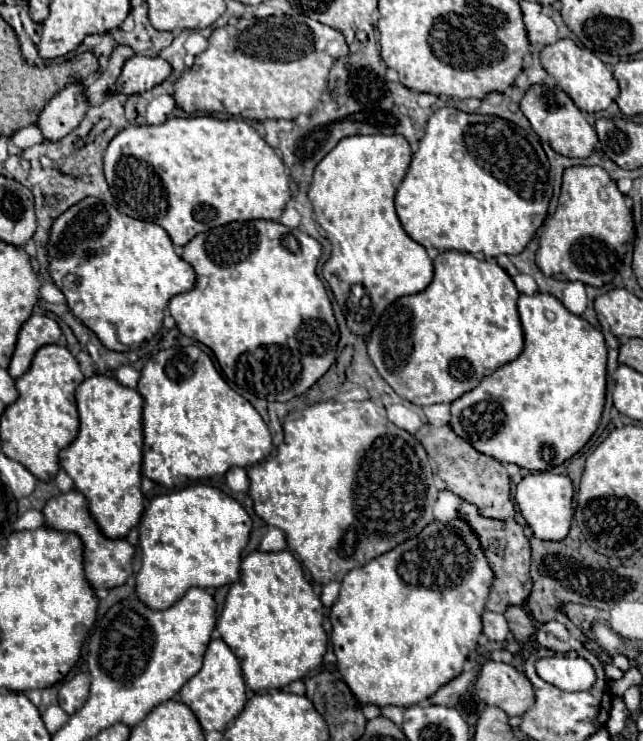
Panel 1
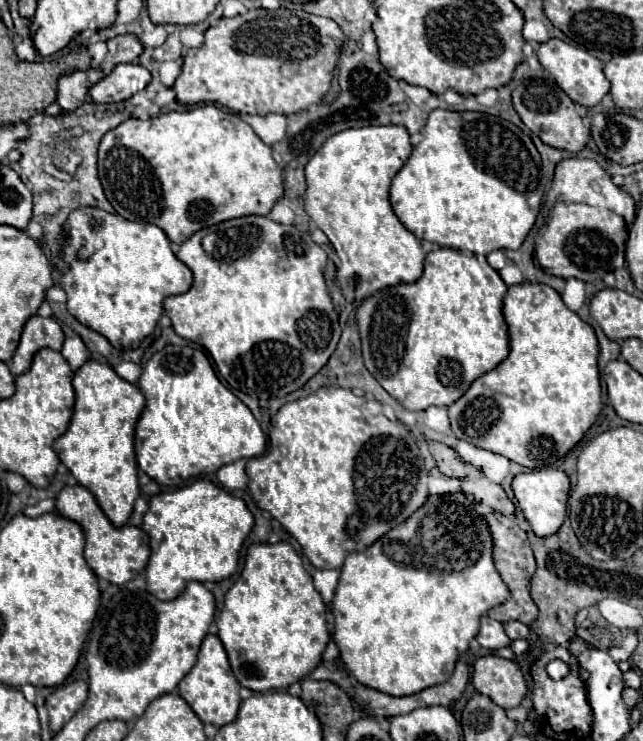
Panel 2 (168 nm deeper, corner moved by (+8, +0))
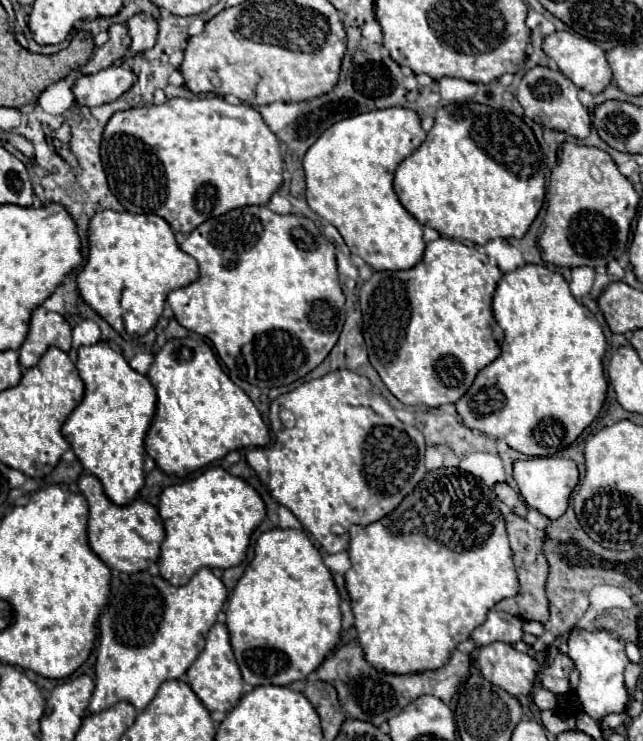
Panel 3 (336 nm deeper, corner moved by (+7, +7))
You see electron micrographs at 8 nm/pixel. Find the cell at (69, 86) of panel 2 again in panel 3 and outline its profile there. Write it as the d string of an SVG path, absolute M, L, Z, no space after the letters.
M114 23L108 27L108 35L110 39L96 49L94 57L80 69L82 75L92 75L98 73L110 65L114 65L116 61L120 61L122 57L126 57L128 49L130 49L130 35L128 35L128 27Z

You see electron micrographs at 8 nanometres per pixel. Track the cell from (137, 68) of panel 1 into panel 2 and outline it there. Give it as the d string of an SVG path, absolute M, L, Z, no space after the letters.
M117 64L115 70L101 78L91 90L91 98L97 104L109 102L123 102L131 98L131 94L141 92L151 82L151 72L141 64Z

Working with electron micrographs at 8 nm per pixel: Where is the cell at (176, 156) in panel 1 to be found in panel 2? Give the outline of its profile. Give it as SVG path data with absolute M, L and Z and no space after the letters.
M213 104L207 106L199 106L187 112L169 112L169 114L161 114L149 120L137 120L137 118L129 118L123 124L119 124L117 128L109 130L99 146L99 180L103 184L105 196L111 202L111 206L115 208L115 212L127 220L135 220L135 222L149 222L159 226L167 238L175 244L185 242L193 232L209 228L213 224L231 220L231 218L241 218L241 216L249 216L249 214L259 214L259 216L267 216L273 208L273 204L283 196L283 174L277 168L277 162L271 156L271 148L263 142L259 142L259 136L251 130L251 126L247 126L247 122L243 122L237 114L233 112L225 112Z

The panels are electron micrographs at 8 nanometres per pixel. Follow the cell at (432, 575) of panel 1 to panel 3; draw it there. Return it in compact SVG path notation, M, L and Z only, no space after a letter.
M440 467L434 471L428 471L424 475L424 479L414 487L412 493L408 493L402 503L386 517L382 517L376 523L370 525L352 525L350 527L350 561L352 567L346 573L346 589L350 593L352 599L352 613L356 617L356 631L358 631L358 641L366 653L368 663L372 663L374 667L380 667L380 671L388 671L388 673L416 673L416 671L430 671L430 669L438 669L444 663L448 663L448 655L456 649L458 643L466 641L470 637L470 633L484 623L488 609L492 609L498 601L506 599L506 597L514 597L520 589L518 577L516 577L516 569L514 569L514 561L512 561L512 549L508 545L508 535L506 535L506 523L504 517L498 509L498 499L492 491L492 487L484 485L482 479L462 471L460 467Z

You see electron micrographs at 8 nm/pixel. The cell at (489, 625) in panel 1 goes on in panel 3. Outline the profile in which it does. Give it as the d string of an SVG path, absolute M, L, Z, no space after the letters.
M488 611L486 621L472 631L472 641L478 645L488 645L494 641L506 641L506 643L516 643L524 635L522 631L522 621L514 615L502 613L502 611Z

